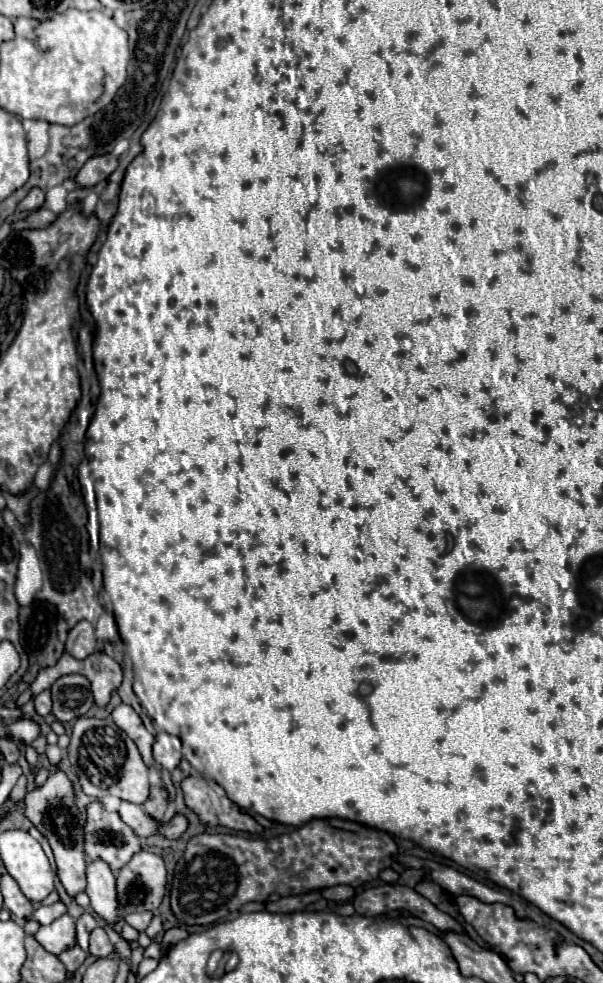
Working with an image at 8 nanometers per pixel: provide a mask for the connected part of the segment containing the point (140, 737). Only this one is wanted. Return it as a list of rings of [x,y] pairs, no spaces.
[[[120,704],[120,706],[116,706],[114,712],[112,712],[112,720],[136,742],[136,746],[138,746],[138,750],[140,750],[140,754],[142,754],[142,760],[144,760],[148,766],[160,770],[160,766],[156,764],[156,760],[152,758],[150,748],[148,748],[148,742],[152,742],[152,734],[144,728],[140,716],[138,716],[132,708],[128,708],[128,704]]]

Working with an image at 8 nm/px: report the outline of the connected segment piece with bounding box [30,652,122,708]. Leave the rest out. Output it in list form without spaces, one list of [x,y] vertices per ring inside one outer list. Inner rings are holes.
[[[104,652],[92,654],[86,660],[76,660],[70,654],[62,654],[56,666],[40,670],[38,678],[32,682],[32,694],[38,696],[40,692],[48,690],[60,676],[64,674],[82,674],[92,684],[94,704],[100,708],[106,708],[110,702],[112,692],[122,684],[122,668],[120,664],[106,656]]]

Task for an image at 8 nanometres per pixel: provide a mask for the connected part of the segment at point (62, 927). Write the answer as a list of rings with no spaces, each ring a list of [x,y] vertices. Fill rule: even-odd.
[[[64,914],[60,918],[56,918],[52,924],[40,926],[34,936],[42,944],[42,948],[46,948],[48,952],[58,956],[60,952],[64,952],[76,944],[76,922],[70,914]]]

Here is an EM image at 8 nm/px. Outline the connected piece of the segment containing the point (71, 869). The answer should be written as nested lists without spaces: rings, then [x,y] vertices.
[[[56,770],[50,774],[46,784],[42,788],[34,788],[32,792],[26,794],[26,816],[28,820],[50,840],[54,858],[56,858],[56,868],[58,868],[58,878],[70,898],[76,894],[84,892],[86,888],[86,860],[82,854],[82,828],[84,828],[84,814],[76,808],[74,804],[74,788],[70,780],[66,778],[64,772]]]

